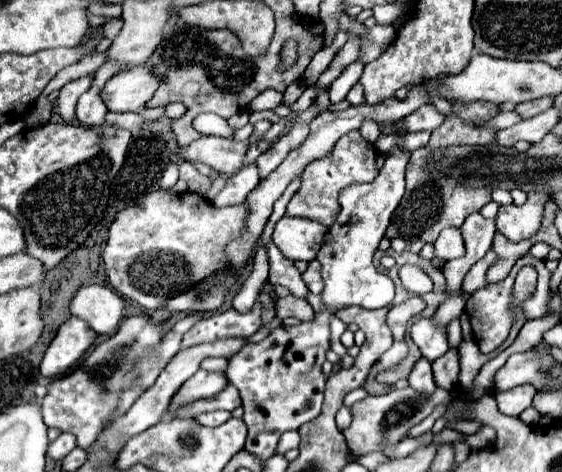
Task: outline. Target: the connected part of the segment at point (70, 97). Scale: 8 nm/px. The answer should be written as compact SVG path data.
M88 74L88 76L82 76L78 80L72 80L60 88L58 112L66 122L70 122L70 118L74 118L76 100L78 100L78 96L82 96L92 86L92 80L94 80L94 74Z

